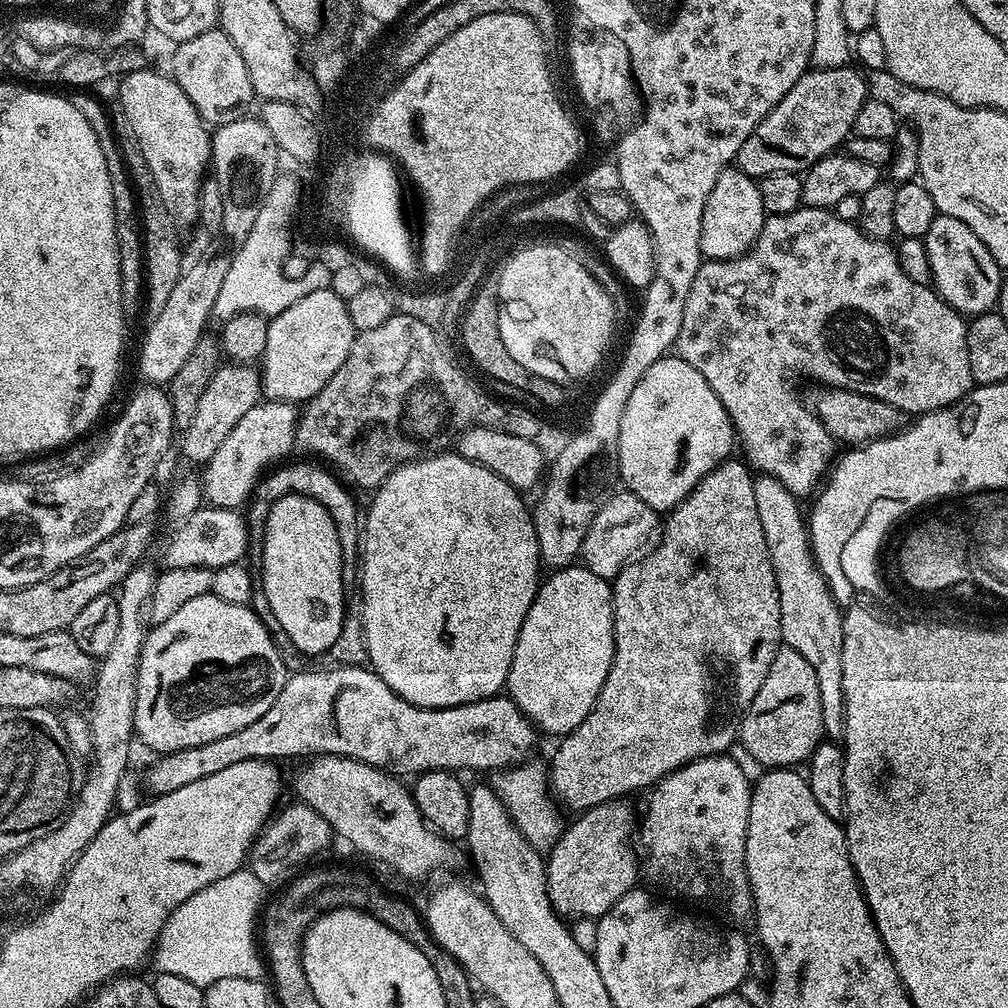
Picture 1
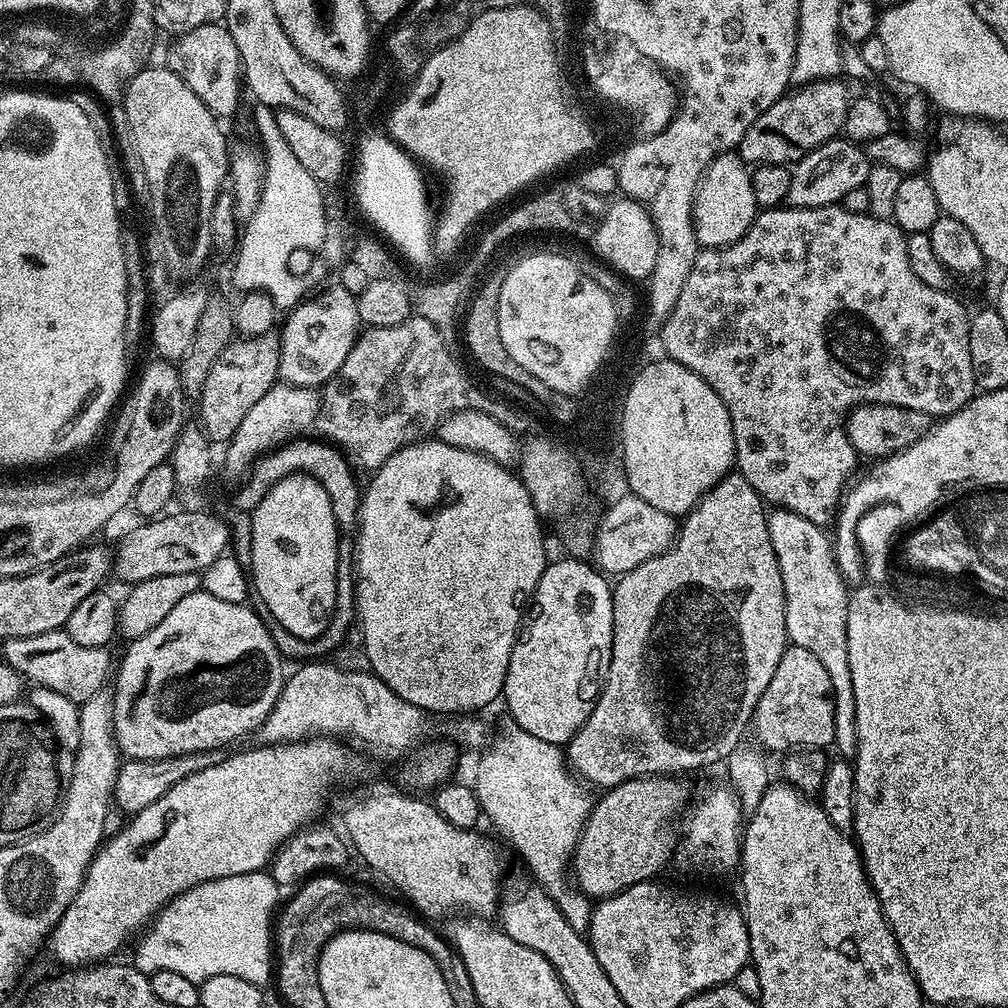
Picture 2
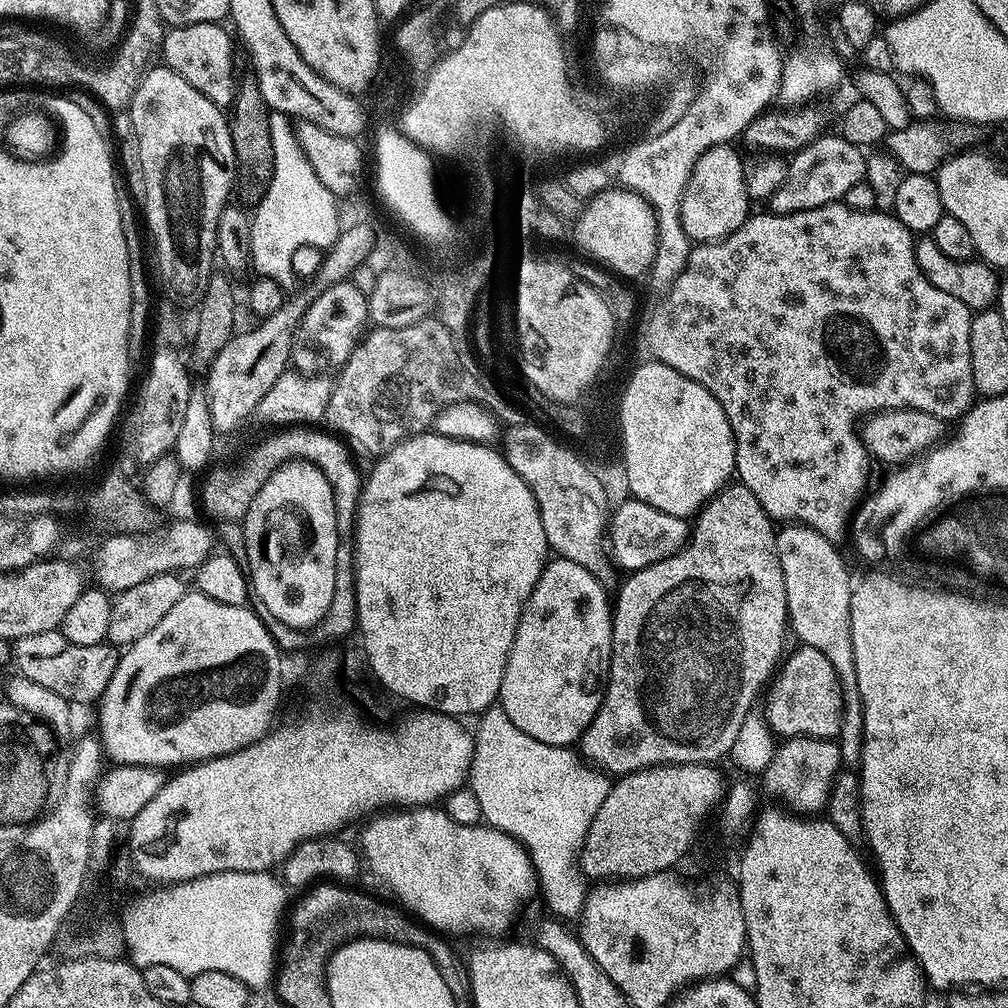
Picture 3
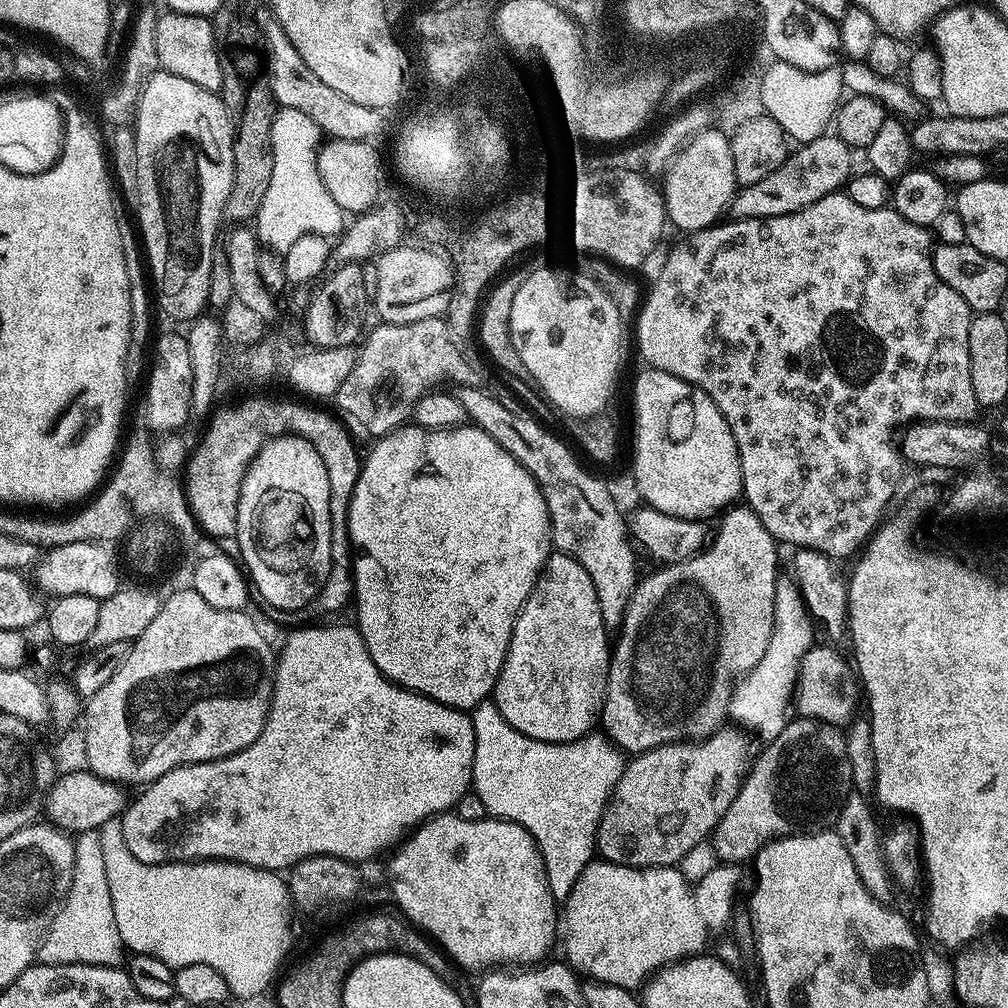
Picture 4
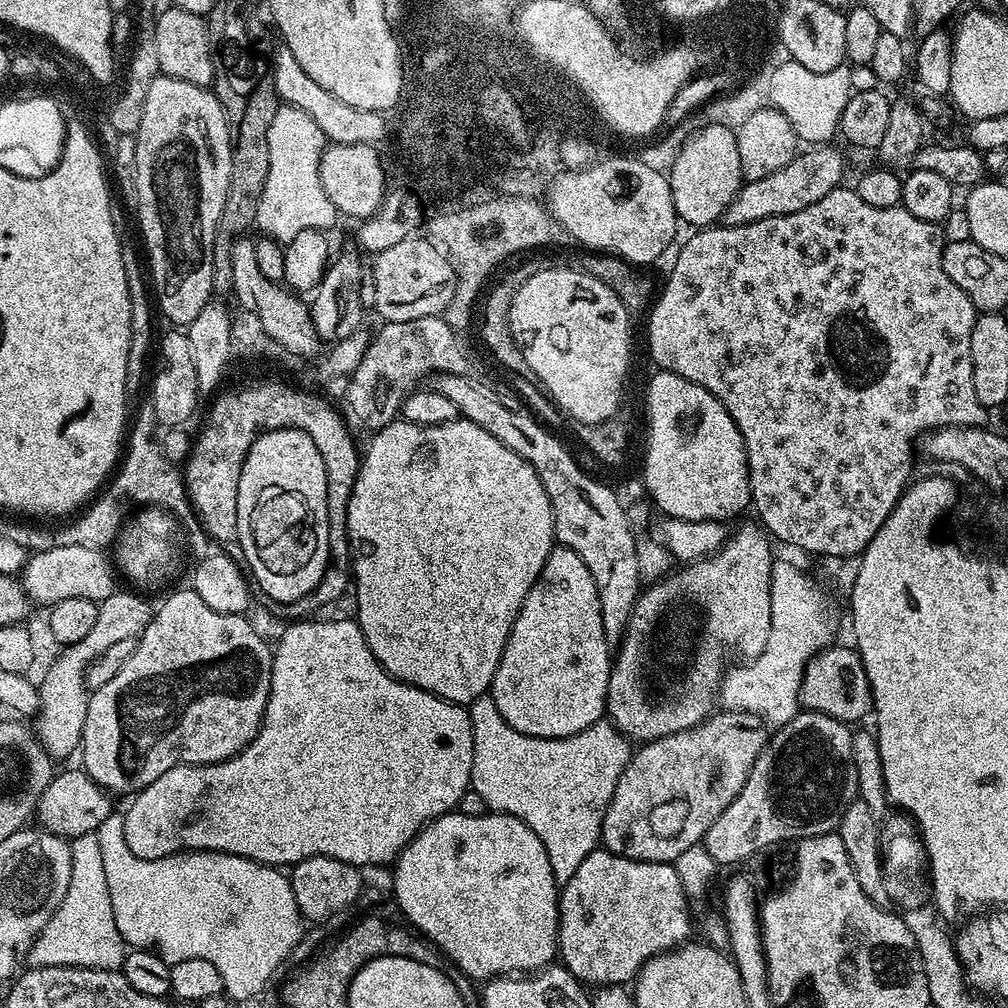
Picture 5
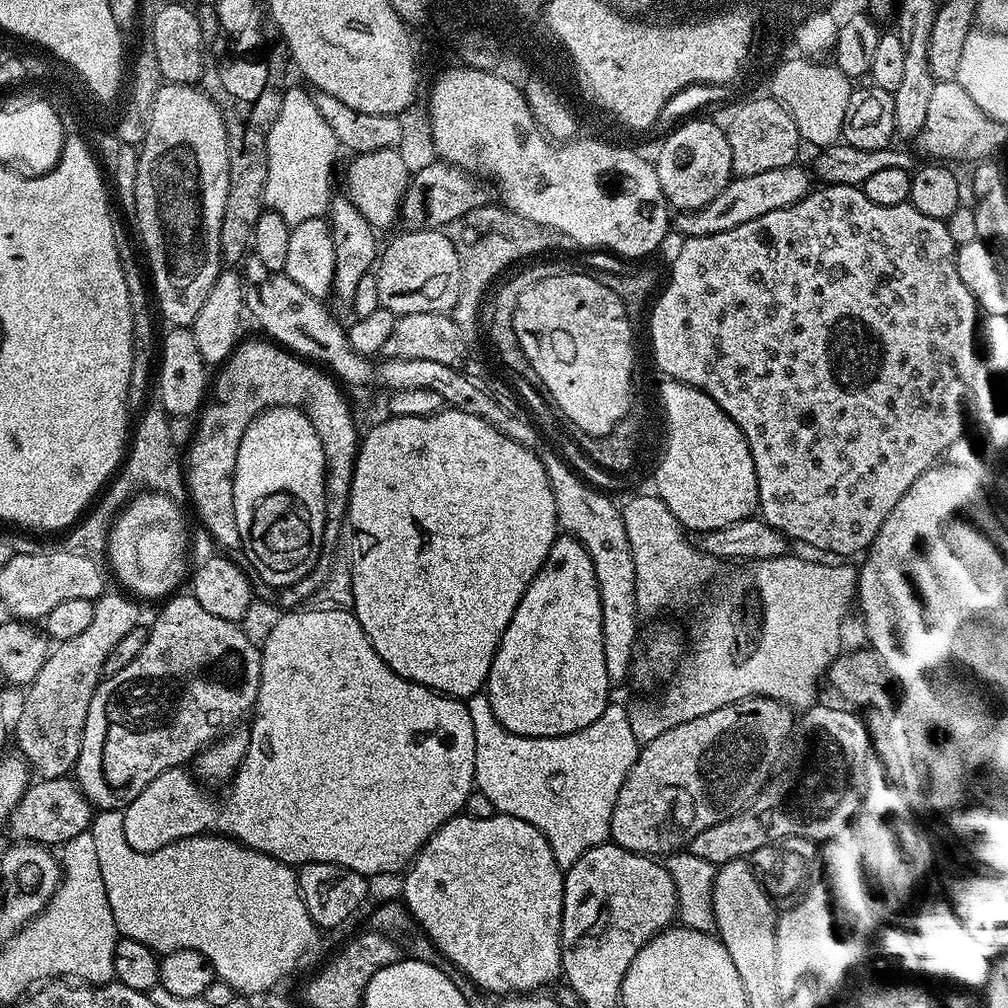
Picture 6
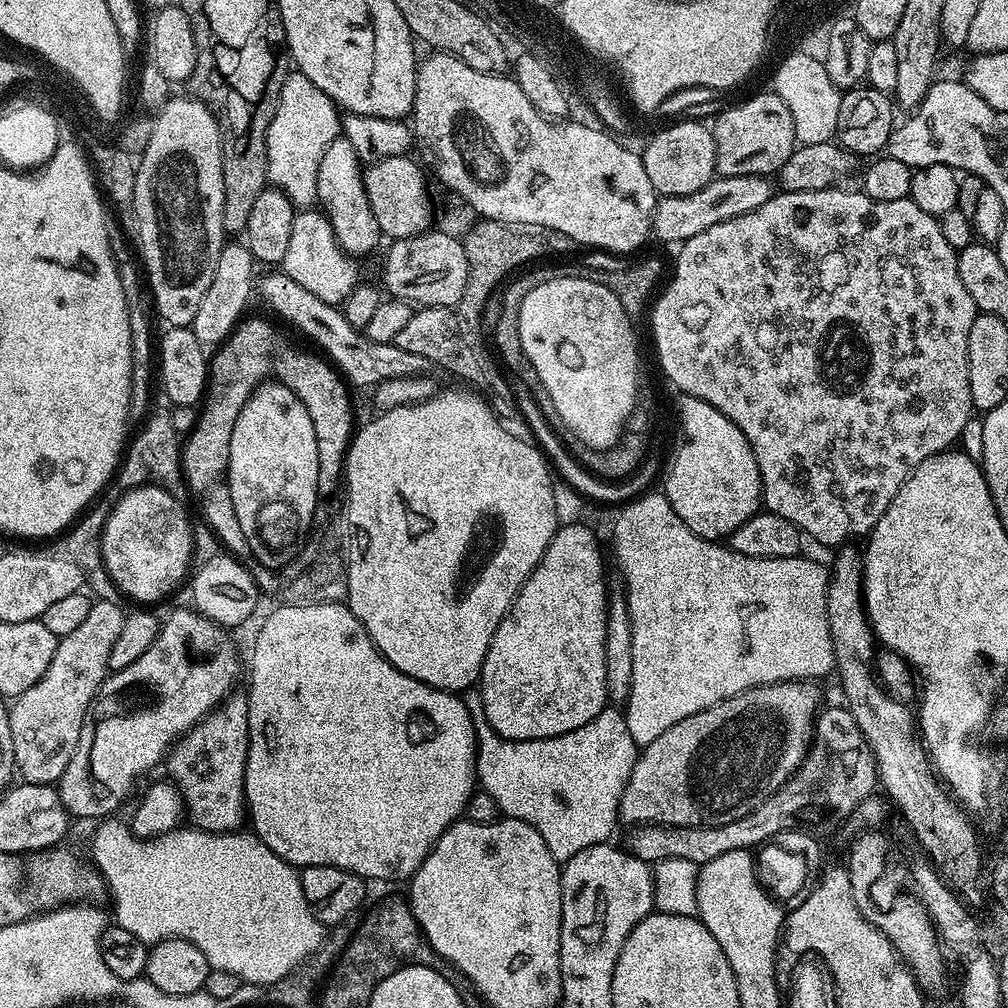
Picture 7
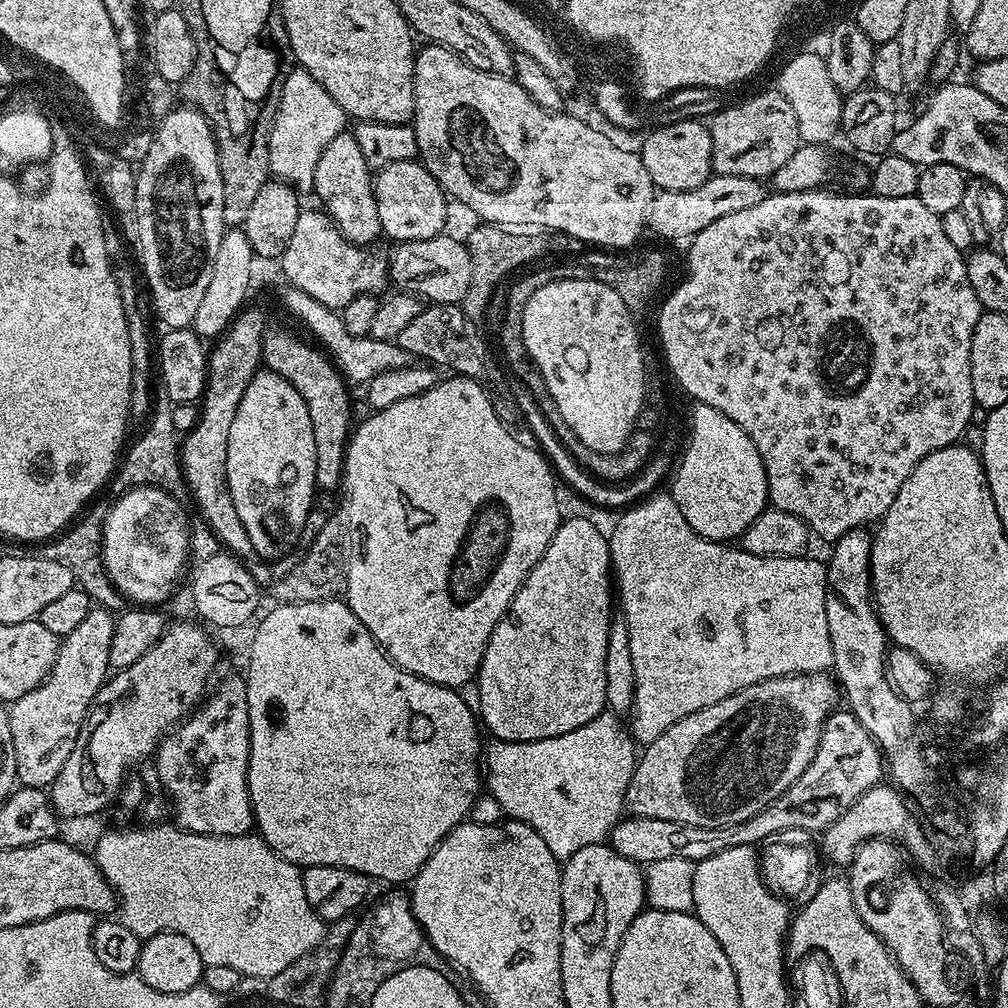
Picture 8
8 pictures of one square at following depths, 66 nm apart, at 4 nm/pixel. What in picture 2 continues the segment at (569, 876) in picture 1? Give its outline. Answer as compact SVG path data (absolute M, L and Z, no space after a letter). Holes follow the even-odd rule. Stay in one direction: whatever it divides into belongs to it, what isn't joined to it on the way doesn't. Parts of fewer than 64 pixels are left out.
M639 776L607 789L604 796L595 801L592 812L576 844L570 865L574 873L574 884L579 891L589 898L613 896L635 884L651 881L664 868L664 863L674 856L678 844L677 833L668 832L668 823L679 814L684 806L688 792L679 784L679 779L663 776Z

